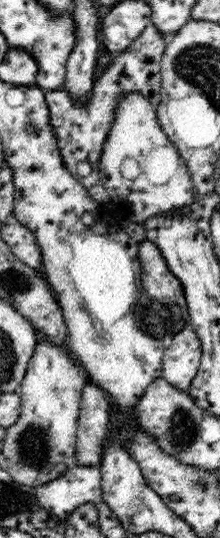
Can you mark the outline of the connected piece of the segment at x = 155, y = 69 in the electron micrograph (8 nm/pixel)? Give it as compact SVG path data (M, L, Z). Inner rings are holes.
M154 23L148 24L142 34L124 50L115 54L115 60L108 69L100 71L94 88L90 92L90 100L86 104L75 102L63 89L45 91L46 105L50 111L50 125L54 129L57 147L62 155L62 164L72 173L74 178L86 187L90 196L99 204L112 207L112 199L99 179L99 160L104 142L114 123L114 112L118 102L131 93L139 93L150 104L156 106L161 102L161 63L167 44L165 37ZM80 162L89 162L92 171L89 176L81 176L76 171Z

